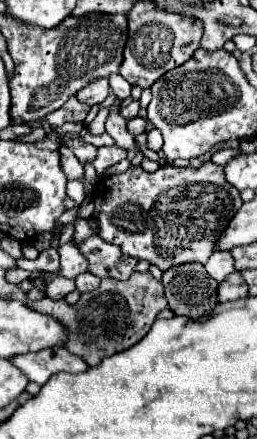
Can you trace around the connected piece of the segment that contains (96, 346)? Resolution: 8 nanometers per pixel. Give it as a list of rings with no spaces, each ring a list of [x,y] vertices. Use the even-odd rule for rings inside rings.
[[[136,272],[134,276],[130,276],[128,282],[102,280],[100,288],[82,294],[78,304],[74,306],[66,304],[66,300],[50,300],[50,298],[26,304],[42,314],[56,316],[56,320],[64,324],[70,332],[70,342],[66,344],[66,350],[80,356],[88,366],[98,366],[106,356],[132,348],[148,334],[158,312],[162,312],[168,306],[162,282],[156,280],[150,272],[144,274]]]

